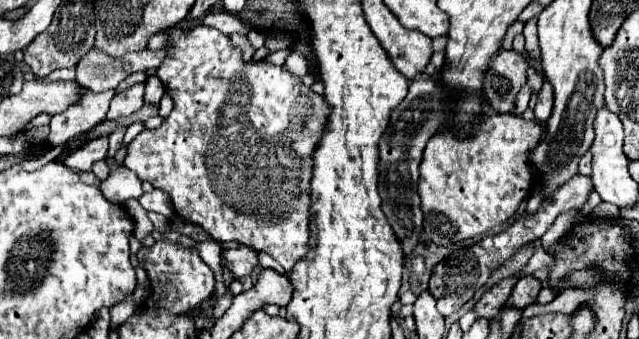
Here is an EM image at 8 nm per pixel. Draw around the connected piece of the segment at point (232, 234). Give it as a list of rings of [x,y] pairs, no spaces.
[[[196,26],[192,30],[180,30],[170,28],[168,30],[172,48],[168,48],[168,56],[158,68],[158,78],[164,82],[166,90],[170,90],[170,98],[174,102],[174,108],[170,116],[162,122],[160,128],[154,128],[150,132],[140,132],[128,146],[126,146],[126,158],[124,166],[136,172],[140,180],[148,180],[154,188],[166,190],[170,194],[172,206],[176,216],[182,220],[200,224],[216,242],[238,242],[252,246],[256,250],[262,250],[270,256],[274,256],[288,272],[292,270],[294,262],[304,258],[304,254],[310,252],[310,178],[312,178],[312,166],[314,166],[314,146],[318,146],[318,138],[322,136],[322,126],[326,126],[326,114],[330,114],[330,106],[326,106],[326,100],[312,92],[300,78],[286,72],[282,66],[274,66],[266,60],[244,60],[240,48],[236,48],[228,36],[224,36],[220,30],[210,26]]]

